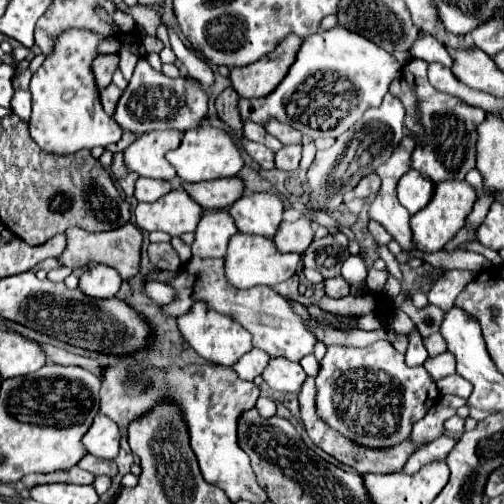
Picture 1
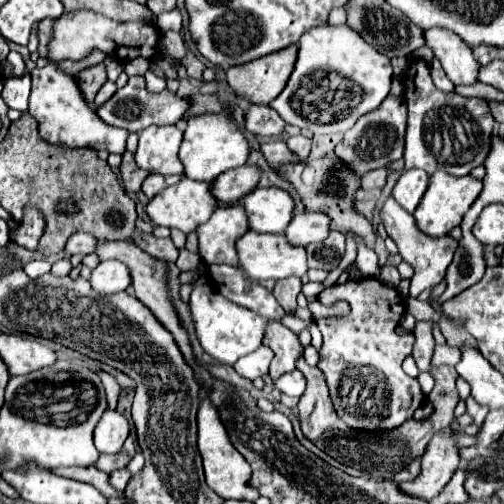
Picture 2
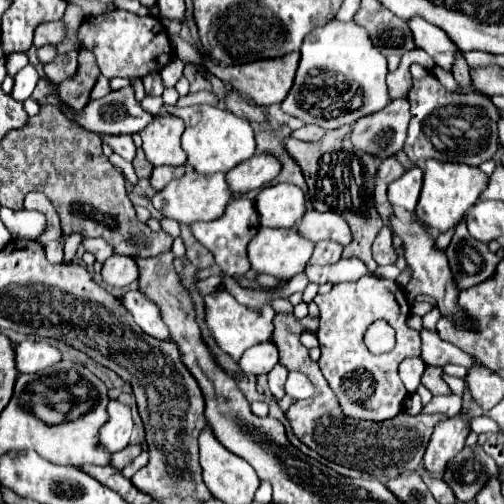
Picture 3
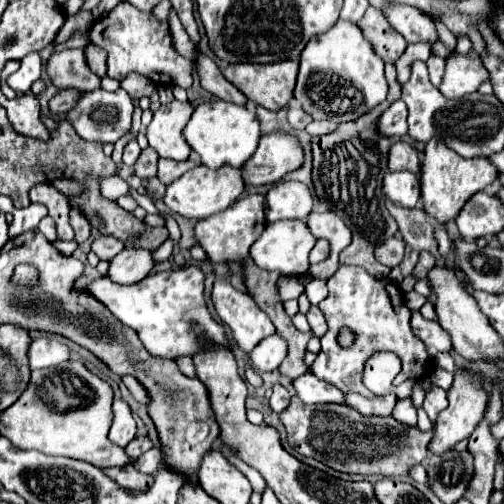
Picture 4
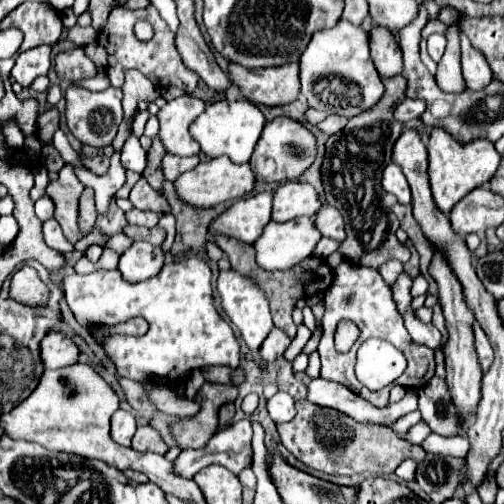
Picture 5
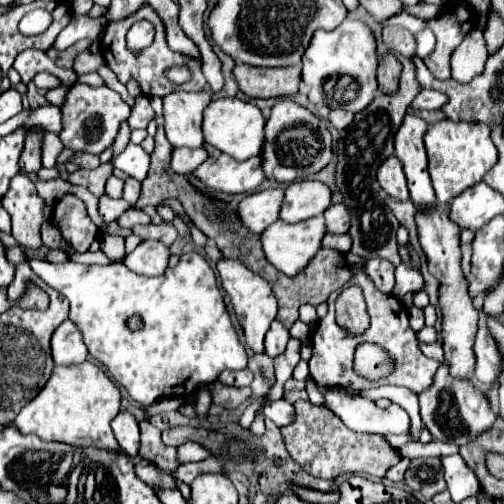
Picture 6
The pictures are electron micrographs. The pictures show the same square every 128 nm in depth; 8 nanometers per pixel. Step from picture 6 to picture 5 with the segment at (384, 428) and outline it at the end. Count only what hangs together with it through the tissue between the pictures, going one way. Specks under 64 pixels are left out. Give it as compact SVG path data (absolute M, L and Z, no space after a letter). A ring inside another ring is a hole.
M324 378L310 380L306 400L312 404L318 404L318 406L326 406L326 408L344 412L360 422L386 424L386 426L392 426L392 422L396 418L418 408L418 392L412 388L408 388L406 396L400 402L390 404L388 408L380 410L380 408L374 408L372 404L368 404L358 394L354 394L350 388L346 388L338 382L332 382L332 380L324 380Z

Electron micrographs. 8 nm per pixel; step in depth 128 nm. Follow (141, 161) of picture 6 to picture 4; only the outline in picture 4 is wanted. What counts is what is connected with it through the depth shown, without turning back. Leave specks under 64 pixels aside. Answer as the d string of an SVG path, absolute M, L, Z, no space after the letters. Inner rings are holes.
M130 140L130 142L126 144L126 148L124 148L124 164L126 164L126 166L134 166L138 154L140 154L138 142L136 142L136 140Z

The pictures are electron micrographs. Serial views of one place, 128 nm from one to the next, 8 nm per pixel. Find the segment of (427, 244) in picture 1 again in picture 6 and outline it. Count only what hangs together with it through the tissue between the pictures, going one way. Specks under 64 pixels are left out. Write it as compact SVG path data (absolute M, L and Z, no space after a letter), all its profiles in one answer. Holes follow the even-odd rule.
M440 120L428 128L424 144L428 152L428 172L432 176L438 204L450 204L466 188L480 182L484 174L498 162L498 152L486 124Z

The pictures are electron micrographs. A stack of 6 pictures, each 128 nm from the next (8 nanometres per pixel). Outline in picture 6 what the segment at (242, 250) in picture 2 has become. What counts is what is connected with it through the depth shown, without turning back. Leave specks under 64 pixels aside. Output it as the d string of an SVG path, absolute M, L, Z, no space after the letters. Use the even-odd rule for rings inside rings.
M314 216L314 218L308 218L308 220L302 220L302 222L296 222L296 224L288 224L288 222L282 222L282 220L276 220L274 224L270 224L262 236L260 236L260 242L262 242L262 248L264 248L264 254L266 254L266 260L278 268L280 272L288 274L288 276L294 276L298 274L306 264L308 260L320 250L320 242L322 242L322 236L324 236L324 216Z

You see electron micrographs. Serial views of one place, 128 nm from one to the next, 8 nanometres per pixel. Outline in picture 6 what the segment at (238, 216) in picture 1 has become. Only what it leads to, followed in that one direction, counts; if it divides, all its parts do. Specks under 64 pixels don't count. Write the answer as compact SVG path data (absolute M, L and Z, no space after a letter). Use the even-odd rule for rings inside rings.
M292 182L284 192L280 218L284 222L300 222L322 214L330 206L330 190L322 182Z

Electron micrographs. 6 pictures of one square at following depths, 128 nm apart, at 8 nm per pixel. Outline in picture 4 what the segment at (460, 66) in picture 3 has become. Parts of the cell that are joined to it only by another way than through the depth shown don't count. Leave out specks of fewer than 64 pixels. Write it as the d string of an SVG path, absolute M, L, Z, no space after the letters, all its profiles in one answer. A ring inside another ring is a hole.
M434 22L436 28L438 28L438 36L440 36L441 42L443 42L447 47L449 47L451 53L455 52L456 47L456 37L448 28L444 28L440 22Z

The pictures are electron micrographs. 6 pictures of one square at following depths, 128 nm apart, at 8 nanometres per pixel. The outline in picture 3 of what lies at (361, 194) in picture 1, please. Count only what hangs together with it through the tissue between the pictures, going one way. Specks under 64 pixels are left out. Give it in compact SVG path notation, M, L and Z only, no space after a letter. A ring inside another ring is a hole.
M392 156L392 158L388 158L388 160L382 160L382 162L380 162L376 178L378 178L378 180L382 180L382 182L386 182L386 184L390 184L390 182L392 182L392 180L396 180L400 174L404 174L404 168L400 166L398 158L396 158L396 156Z

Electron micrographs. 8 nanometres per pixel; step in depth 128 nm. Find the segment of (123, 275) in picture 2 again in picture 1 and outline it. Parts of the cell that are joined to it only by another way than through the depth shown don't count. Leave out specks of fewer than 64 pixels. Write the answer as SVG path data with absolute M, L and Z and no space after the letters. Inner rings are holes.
M98 264L80 274L78 288L90 298L112 298L118 292L120 282L122 278L114 268Z

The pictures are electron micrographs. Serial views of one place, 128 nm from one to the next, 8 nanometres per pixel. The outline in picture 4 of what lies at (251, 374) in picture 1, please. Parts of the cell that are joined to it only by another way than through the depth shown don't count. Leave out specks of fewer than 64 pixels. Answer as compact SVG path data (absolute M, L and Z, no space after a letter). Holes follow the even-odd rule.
M270 336L264 338L252 352L250 352L250 362L256 372L272 372L280 366L280 362L286 356L286 344L280 336Z

